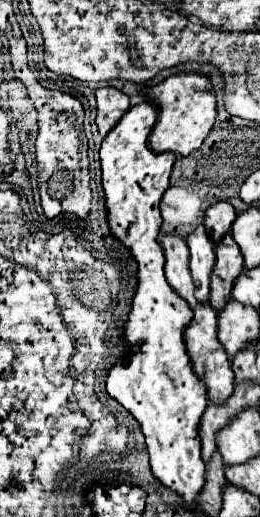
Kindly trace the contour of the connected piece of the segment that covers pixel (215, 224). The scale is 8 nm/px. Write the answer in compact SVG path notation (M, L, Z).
M221 201L207 209L205 229L207 229L207 235L213 239L213 243L219 243L231 231L231 225L235 219L237 219L237 211L227 201Z

